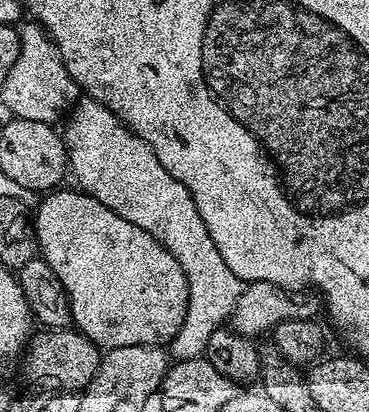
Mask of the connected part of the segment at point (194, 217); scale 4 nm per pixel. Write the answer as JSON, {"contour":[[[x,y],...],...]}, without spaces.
{"contour":[[[90,97],[80,98],[66,123],[67,161],[70,174],[79,182],[78,190],[101,201],[101,205],[113,209],[117,217],[125,217],[137,229],[145,229],[173,253],[187,277],[187,313],[181,329],[171,338],[170,358],[178,361],[206,356],[209,337],[230,320],[237,301],[241,301],[244,280],[237,278],[233,269],[225,265],[225,257],[217,253],[217,245],[213,245],[213,237],[209,237],[189,189],[169,174],[151,146],[133,134],[108,107]]]}

